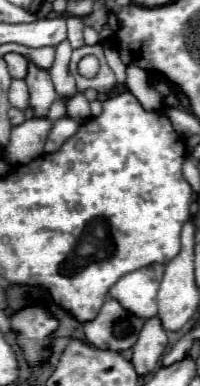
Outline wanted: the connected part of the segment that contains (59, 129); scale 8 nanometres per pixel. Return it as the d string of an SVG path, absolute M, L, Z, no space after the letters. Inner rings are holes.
M62 117L62 119L54 121L54 125L50 129L50 135L46 139L44 151L46 153L54 153L56 149L60 149L60 145L78 131L78 127L80 127L80 123L74 121L74 119L70 119L70 117Z

